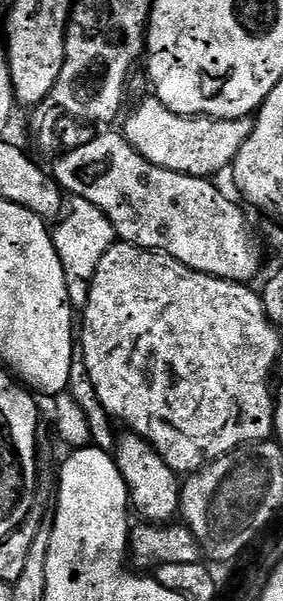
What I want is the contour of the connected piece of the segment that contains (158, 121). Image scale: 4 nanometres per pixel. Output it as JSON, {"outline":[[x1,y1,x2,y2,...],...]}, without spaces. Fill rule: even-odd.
{"outline":[[147,97,147,101,140,102,131,111,130,118,126,121,126,142,140,155,151,159,165,159,170,163,183,161,186,164,183,166,186,167,194,167,190,165,196,164,198,157,202,157,200,173,207,179,217,178,221,169,229,170,233,166,240,147,248,143,248,135,252,135,254,130,253,116,231,121,214,117,185,117,176,115,176,111,168,111,168,107,164,107,164,103,160,103,157,97]]}

